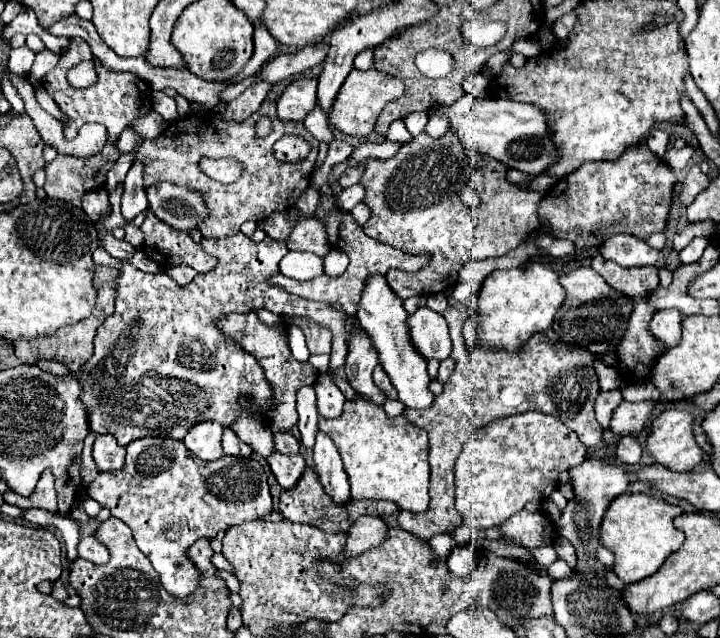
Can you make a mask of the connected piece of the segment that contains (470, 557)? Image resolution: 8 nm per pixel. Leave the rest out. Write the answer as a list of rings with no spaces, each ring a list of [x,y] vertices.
[[[470,544],[456,546],[452,550],[452,554],[448,556],[446,566],[448,566],[448,572],[454,578],[462,578],[462,576],[468,576],[474,570],[474,560],[476,560],[474,558],[474,548]]]

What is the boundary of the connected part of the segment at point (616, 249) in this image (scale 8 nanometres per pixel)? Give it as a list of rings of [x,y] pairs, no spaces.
[[[616,234],[602,242],[600,254],[620,266],[648,266],[658,262],[658,250],[650,248],[644,240],[630,234]]]

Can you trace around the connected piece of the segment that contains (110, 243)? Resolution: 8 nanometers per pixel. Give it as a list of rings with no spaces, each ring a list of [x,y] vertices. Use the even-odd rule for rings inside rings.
[[[98,232],[98,240],[100,240],[100,246],[102,246],[110,256],[114,256],[114,258],[128,260],[128,258],[132,258],[132,254],[134,254],[132,244],[126,244],[126,242],[116,240],[110,232]]]

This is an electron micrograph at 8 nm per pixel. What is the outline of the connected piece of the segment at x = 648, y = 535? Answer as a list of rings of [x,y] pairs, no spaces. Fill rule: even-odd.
[[[624,492],[608,506],[602,522],[600,522],[600,544],[614,552],[612,572],[624,580],[626,584],[644,580],[654,574],[666,556],[680,548],[684,542],[684,534],[672,526],[672,520],[682,514],[680,506],[666,504],[654,496]]]

